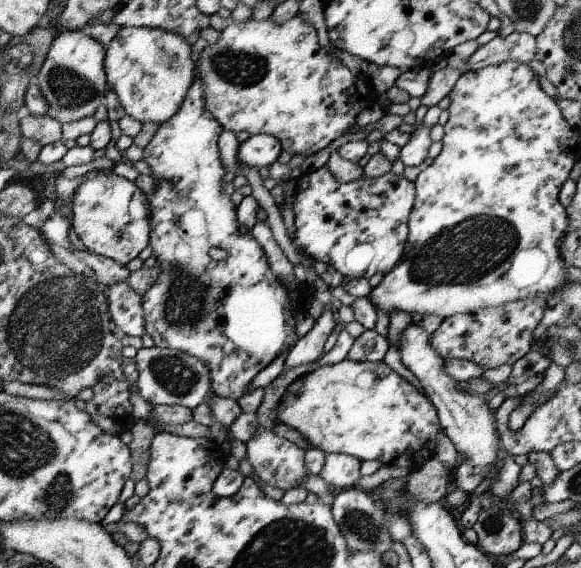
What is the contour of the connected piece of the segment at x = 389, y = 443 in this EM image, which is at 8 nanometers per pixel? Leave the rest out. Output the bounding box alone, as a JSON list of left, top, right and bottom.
[278,358,440,471]

